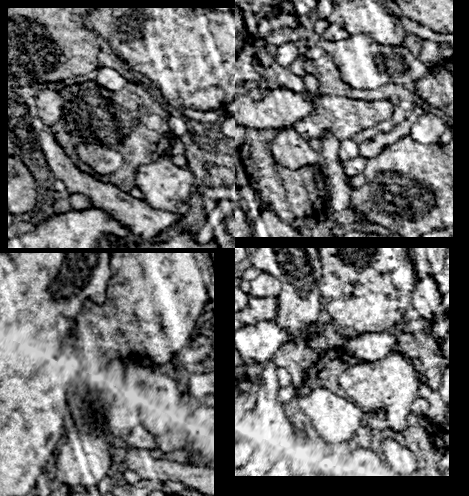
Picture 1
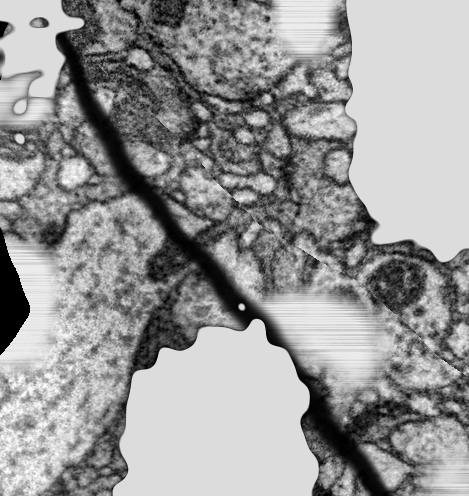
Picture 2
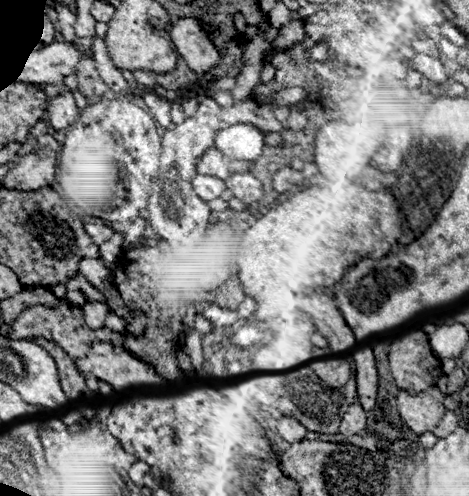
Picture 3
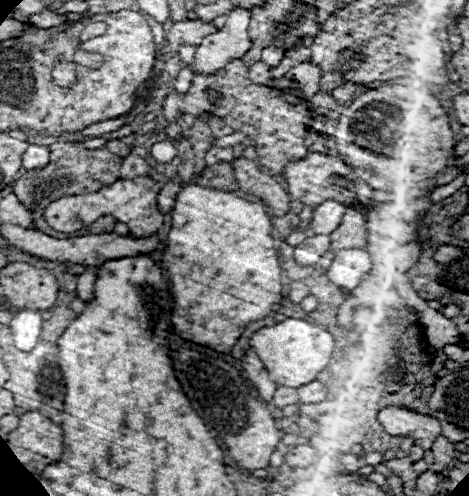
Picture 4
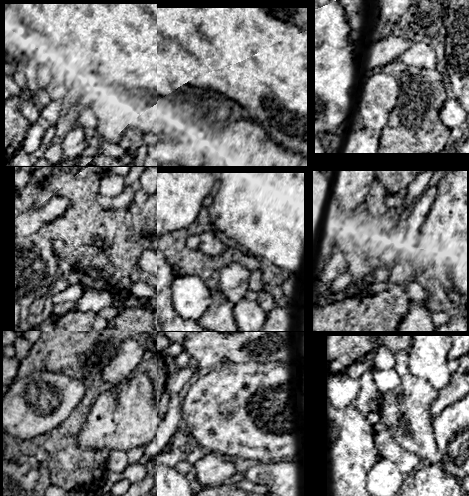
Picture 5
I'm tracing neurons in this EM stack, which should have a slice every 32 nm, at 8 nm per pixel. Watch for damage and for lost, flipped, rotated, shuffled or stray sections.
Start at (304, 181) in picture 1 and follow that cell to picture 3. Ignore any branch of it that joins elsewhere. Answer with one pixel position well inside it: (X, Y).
(150, 278)

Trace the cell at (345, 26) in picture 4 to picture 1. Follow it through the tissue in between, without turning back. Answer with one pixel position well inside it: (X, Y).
(413, 188)

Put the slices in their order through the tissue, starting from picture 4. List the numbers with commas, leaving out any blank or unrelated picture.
4, 5, 3, 2, 1

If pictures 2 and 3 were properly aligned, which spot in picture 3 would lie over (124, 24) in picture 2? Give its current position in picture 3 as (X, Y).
(296, 468)

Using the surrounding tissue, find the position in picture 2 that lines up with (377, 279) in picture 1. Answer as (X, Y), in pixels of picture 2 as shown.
(411, 316)

